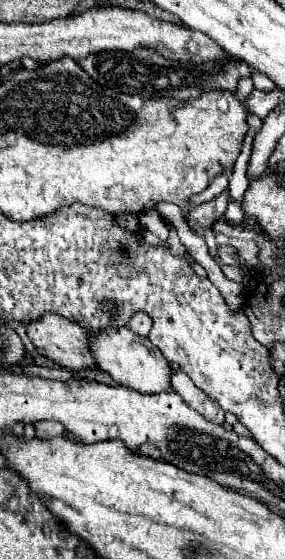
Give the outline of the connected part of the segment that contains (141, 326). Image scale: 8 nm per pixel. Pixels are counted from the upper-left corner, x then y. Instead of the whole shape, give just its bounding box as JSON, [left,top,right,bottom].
[129,311,151,335]

